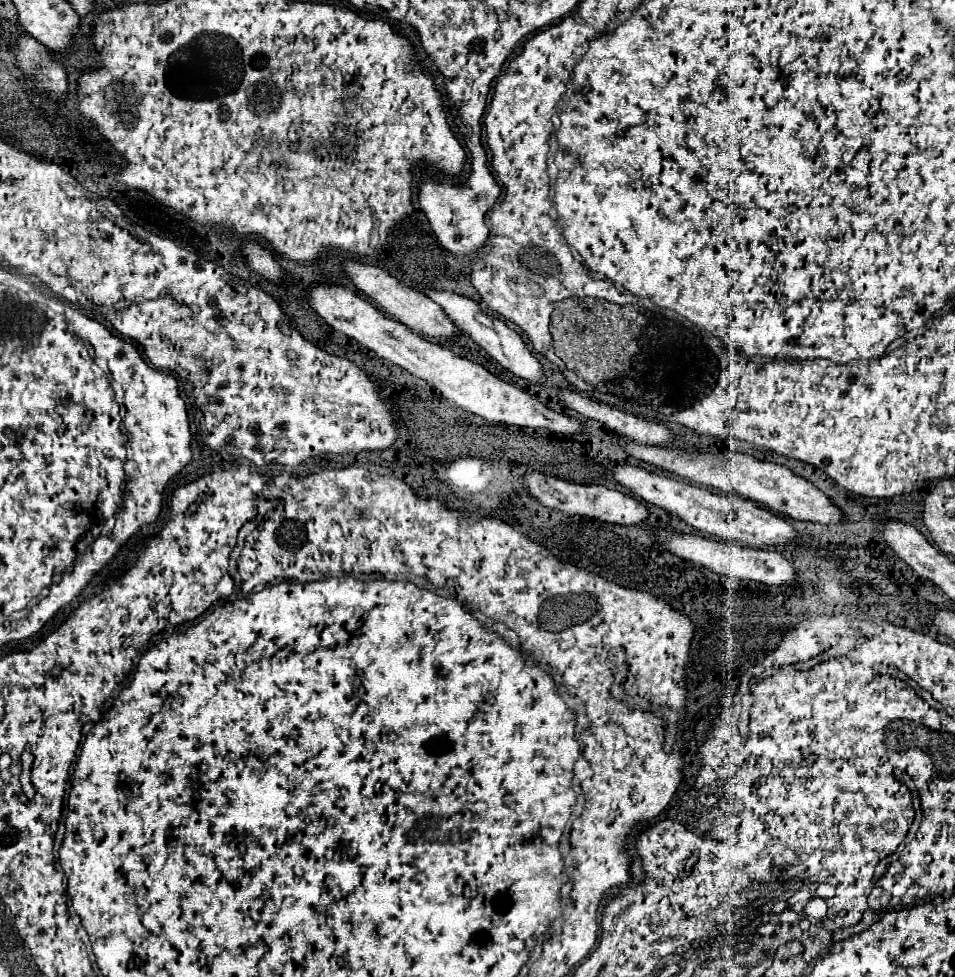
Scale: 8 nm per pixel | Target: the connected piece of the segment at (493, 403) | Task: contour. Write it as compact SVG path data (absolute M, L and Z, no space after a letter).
M312 286L310 290L310 304L312 308L338 332L354 338L362 346L376 352L380 358L386 358L402 368L406 368L410 374L426 380L430 386L434 386L446 400L454 402L466 412L478 414L494 424L516 424L522 428L548 428L556 434L578 434L584 432L584 426L570 418L564 412L556 412L546 408L542 402L538 402L534 396L526 394L524 390L496 378L490 374L484 366L456 356L452 350L432 344L406 328L404 324L384 316L378 308L374 308L370 302L360 298L356 292L344 288L344 286Z

